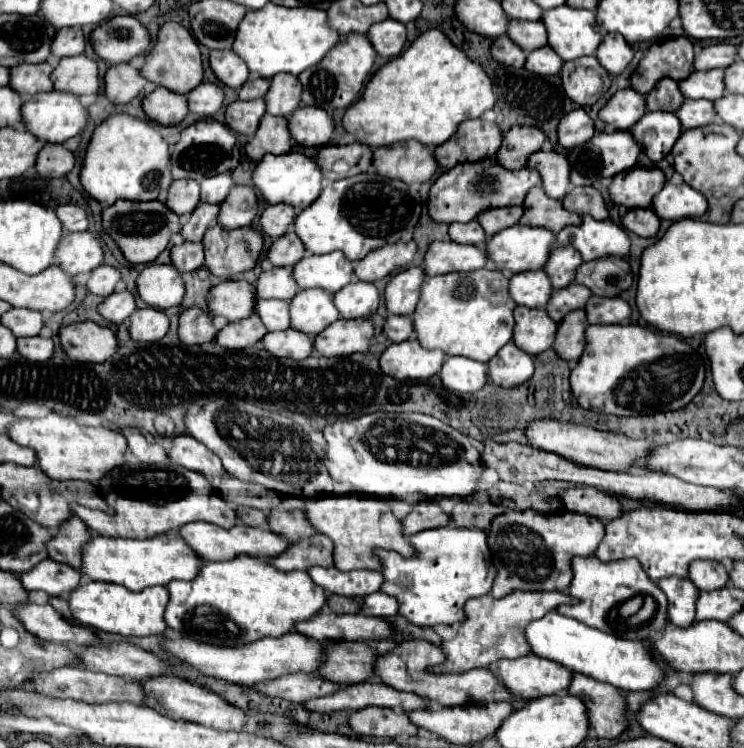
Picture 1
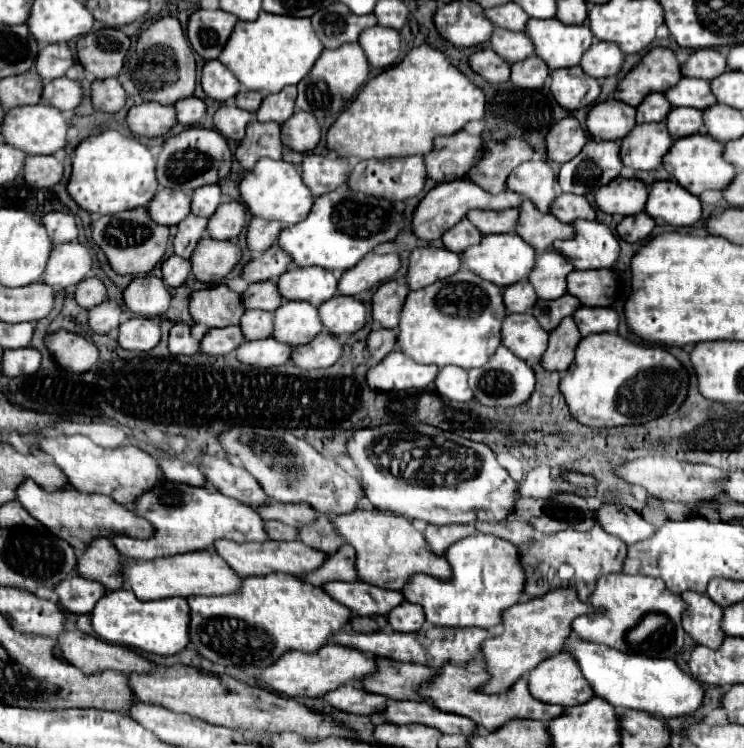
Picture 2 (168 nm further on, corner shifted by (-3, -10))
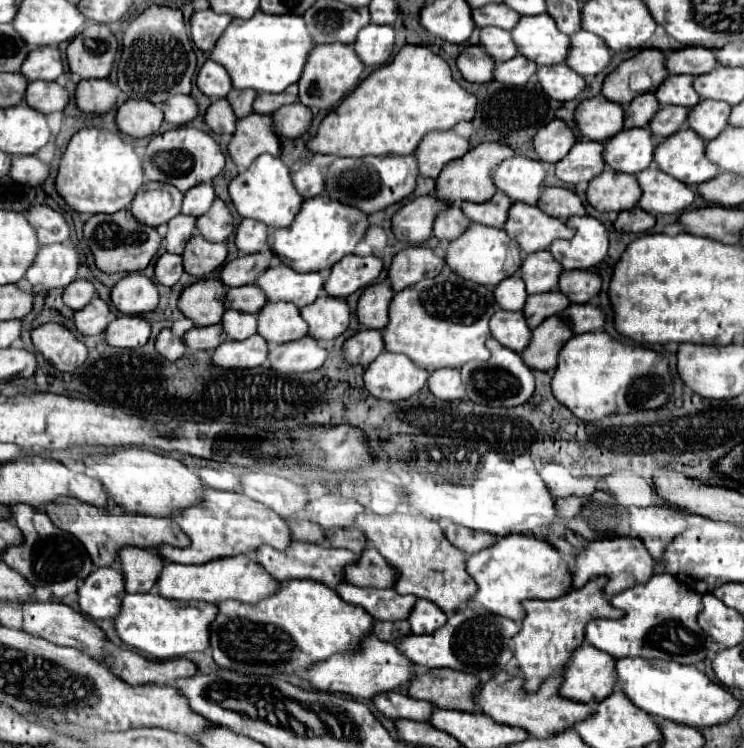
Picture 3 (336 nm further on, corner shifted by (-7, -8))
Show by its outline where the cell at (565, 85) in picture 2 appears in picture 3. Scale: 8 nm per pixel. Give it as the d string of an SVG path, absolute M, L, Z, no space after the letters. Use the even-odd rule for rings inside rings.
M567 64L539 68L537 70L537 78L539 78L543 90L551 98L555 98L559 102L575 100L585 90L585 86L587 86L583 76L573 72L573 68L569 68Z

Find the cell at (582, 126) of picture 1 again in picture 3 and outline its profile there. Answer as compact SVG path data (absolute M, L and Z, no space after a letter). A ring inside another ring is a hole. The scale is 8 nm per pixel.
M555 118L547 126L539 128L533 146L543 162L559 162L569 154L575 142L577 136L573 130L561 118Z

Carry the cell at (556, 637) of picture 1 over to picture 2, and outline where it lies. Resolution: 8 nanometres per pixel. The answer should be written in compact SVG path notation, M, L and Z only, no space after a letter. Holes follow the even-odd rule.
M567 640L567 652L575 656L583 676L593 686L595 694L621 710L643 710L661 718L685 716L701 708L705 698L705 688L689 674L685 674L675 660L669 658L647 658L641 654L625 654L615 648L593 644L593 642L573 642Z

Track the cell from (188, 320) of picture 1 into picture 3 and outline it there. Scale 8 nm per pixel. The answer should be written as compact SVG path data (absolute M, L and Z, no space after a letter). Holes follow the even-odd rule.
M171 328L161 330L161 334L159 334L157 340L155 340L155 348L157 348L157 352L159 352L163 358L167 358L167 360L177 360L177 358L181 358L181 356L185 354L185 350L187 350L183 338L175 336L175 334L171 332Z

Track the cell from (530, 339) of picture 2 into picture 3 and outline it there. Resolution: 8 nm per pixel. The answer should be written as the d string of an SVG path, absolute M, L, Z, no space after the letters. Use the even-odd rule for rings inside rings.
M497 310L489 322L491 334L505 348L513 348L513 352L523 354L523 350L531 342L531 328L525 322L523 312L505 312Z

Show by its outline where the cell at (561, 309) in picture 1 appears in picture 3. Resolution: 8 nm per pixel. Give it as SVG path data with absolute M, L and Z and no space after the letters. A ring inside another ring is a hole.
M559 290L557 292L545 292L545 294L533 294L527 298L523 312L525 312L529 328L537 328L549 316L561 314L569 304L571 304L571 300Z

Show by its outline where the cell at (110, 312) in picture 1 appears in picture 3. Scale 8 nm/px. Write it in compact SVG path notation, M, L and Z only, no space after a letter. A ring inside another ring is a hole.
M93 298L83 310L75 312L75 326L81 334L103 334L113 320L113 308L101 298Z

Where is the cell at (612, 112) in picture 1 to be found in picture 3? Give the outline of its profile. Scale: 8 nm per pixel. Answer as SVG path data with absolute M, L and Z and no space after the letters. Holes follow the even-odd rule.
M595 96L579 104L575 122L581 136L597 142L607 142L623 130L625 112L619 104L609 102L605 96Z

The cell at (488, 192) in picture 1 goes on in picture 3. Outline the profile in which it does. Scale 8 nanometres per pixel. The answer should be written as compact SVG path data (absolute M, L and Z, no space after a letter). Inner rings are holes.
M437 194L419 196L413 202L407 202L393 216L393 232L399 240L411 244L423 244L433 236L435 218L445 212L449 204Z

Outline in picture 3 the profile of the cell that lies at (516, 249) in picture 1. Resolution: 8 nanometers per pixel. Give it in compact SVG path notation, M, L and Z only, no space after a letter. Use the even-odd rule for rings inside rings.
M471 224L463 236L459 236L457 240L453 240L449 244L445 262L453 272L463 276L465 280L485 284L485 286L497 286L501 280L513 276L521 268L523 254L521 254L519 244L513 238L509 238L509 234L505 230Z

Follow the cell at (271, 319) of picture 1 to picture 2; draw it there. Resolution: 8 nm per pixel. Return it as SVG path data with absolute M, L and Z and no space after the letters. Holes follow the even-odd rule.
M245 310L245 314L241 316L241 322L239 322L239 328L241 328L245 340L269 338L269 334L273 330L273 314L263 312L263 310Z

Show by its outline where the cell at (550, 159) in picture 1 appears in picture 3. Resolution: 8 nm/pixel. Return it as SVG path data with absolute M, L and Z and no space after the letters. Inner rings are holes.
M513 156L505 160L505 164L497 166L493 172L493 182L497 190L505 192L513 202L521 200L537 206L537 200L545 190L545 170L537 160Z

